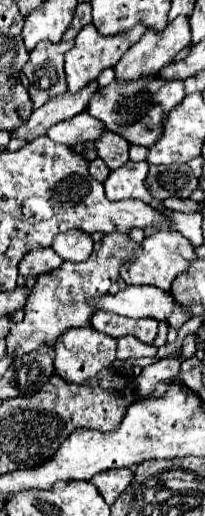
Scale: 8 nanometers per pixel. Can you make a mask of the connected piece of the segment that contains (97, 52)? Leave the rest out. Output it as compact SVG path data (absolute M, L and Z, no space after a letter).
M93 24L85 26L75 38L75 46L65 54L65 74L67 74L69 92L79 92L91 80L99 78L99 74L107 66L115 66L121 60L121 56L143 36L143 32L145 28L143 24L139 24L139 28L133 28L133 32L121 32L121 36L101 36L97 28L93 28Z

